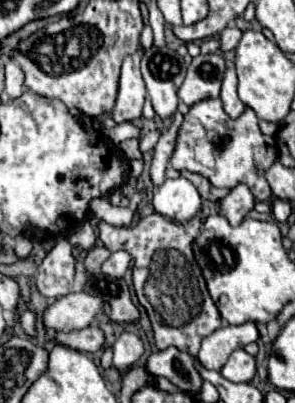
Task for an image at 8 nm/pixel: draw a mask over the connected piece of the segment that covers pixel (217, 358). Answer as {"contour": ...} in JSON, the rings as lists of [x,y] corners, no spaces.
{"contour":[[[251,321],[237,327],[223,325],[221,329],[213,331],[209,337],[201,341],[201,351],[197,357],[207,369],[219,371],[235,349],[245,347],[247,343],[253,343],[257,339],[259,339],[259,329]]]}

